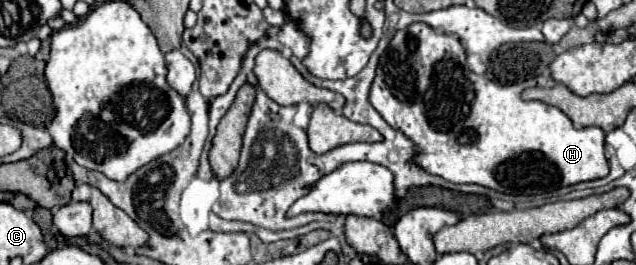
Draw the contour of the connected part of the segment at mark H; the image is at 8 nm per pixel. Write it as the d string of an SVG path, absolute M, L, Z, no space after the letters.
M411 23L393 35L385 55L379 59L369 89L369 103L395 131L413 141L413 163L451 183L475 183L499 193L535 195L605 177L609 173L603 153L605 133L599 127L575 129L571 119L557 107L541 101L523 101L521 91L525 87L529 87L527 81L499 85L485 75L473 73L465 65L465 49L457 37L435 33L425 23Z

